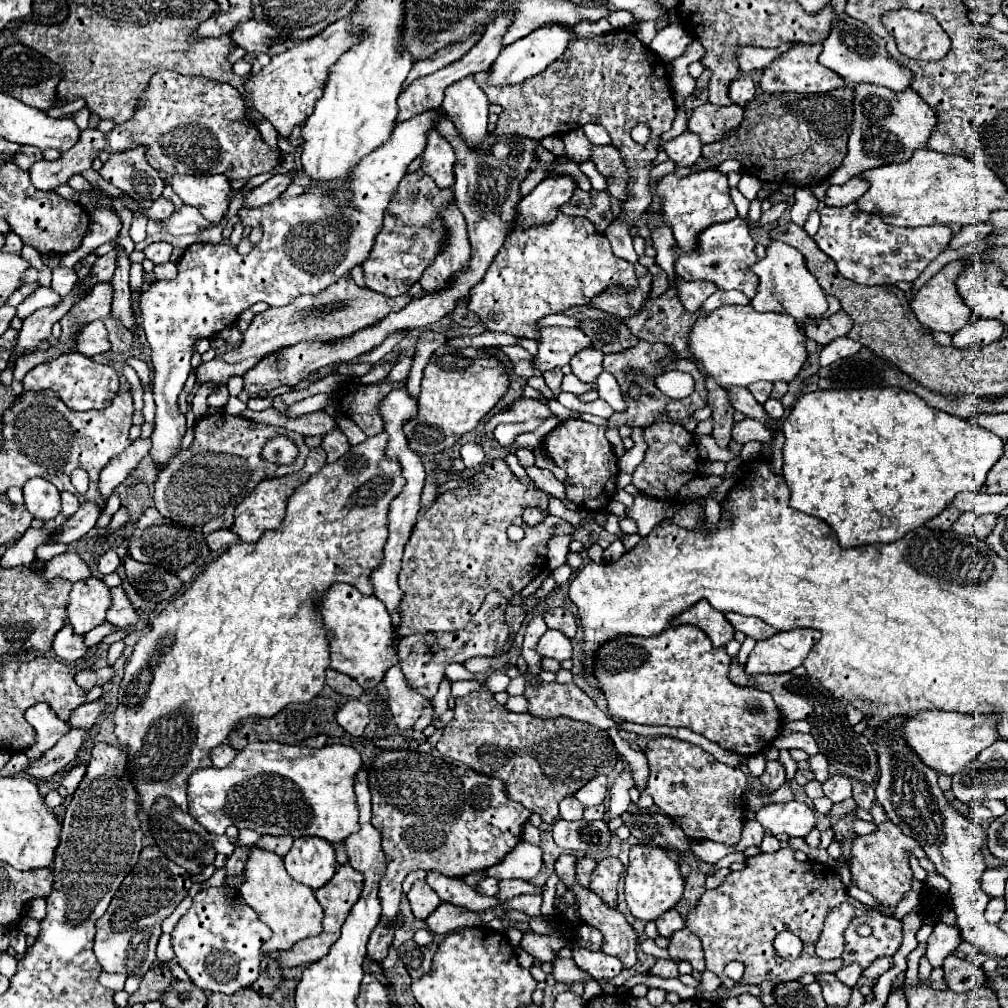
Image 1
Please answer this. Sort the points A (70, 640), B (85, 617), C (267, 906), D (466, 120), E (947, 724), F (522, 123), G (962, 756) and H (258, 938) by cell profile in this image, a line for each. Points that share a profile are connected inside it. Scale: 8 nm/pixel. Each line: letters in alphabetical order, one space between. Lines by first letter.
A
B
C
D
E G
F
H

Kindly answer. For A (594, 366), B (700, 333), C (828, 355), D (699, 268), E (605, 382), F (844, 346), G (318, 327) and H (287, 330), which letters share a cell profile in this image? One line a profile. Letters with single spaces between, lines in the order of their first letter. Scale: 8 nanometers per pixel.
A
B
C F
D
E
G H

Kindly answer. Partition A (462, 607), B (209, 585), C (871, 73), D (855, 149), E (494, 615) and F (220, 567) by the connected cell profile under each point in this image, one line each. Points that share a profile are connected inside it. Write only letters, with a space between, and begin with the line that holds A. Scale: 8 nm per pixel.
A
B F
C
D
E

